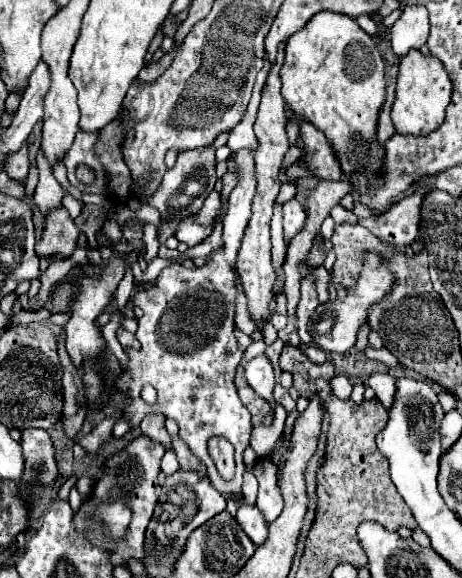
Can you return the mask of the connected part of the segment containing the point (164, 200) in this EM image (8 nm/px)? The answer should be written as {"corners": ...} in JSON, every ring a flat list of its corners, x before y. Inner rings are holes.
{"corners":[[196,148,196,150,184,150,178,154,178,160,172,170,166,172,160,188,152,194,152,200,148,198,148,204,162,212,162,220,158,224,158,242,164,244,170,236,174,236,178,222,184,220,186,216,192,216,202,208,202,202,206,196,214,190,216,184,216,160,214,160,214,148],[168,208,170,212,178,212,178,216,168,218]]}

